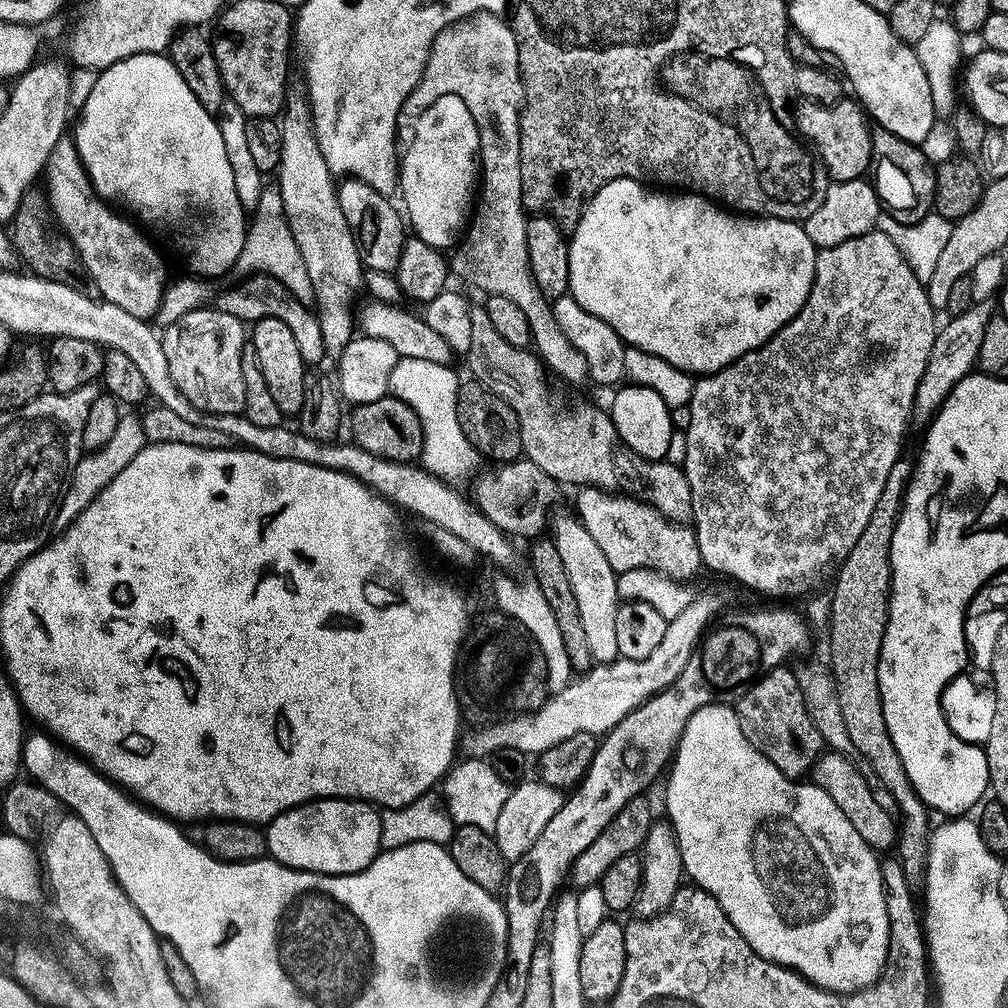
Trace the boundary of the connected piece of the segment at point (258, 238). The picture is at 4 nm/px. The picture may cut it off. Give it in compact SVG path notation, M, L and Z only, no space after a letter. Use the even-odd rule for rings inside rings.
M264 195L259 208L251 217L250 227L244 237L244 249L234 269L235 275L240 275L240 278L247 278L253 274L272 276L278 282L282 282L298 298L298 302L313 309L316 305L316 291L309 270L306 269L305 259L302 258L301 248L292 237L287 223L272 224L272 200L271 195Z

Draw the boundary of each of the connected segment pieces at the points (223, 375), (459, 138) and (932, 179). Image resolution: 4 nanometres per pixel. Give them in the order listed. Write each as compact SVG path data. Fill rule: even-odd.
M205 306L201 308L200 311L186 314L186 318L174 322L174 326L170 326L163 333L162 339L164 341L164 349L166 350L166 362L170 364L170 378L174 380L174 386L176 386L198 410L206 411L210 413L210 415L241 415L241 413L243 413L244 407L246 406L246 381L242 379L242 354L244 353L246 343L245 321L234 318L234 314L218 312L215 307Z
M446 95L419 119L414 140L403 153L399 169L399 191L402 196L404 192L405 205L403 204L403 207L406 209L406 216L410 221L414 236L426 242L427 246L439 250L455 249L469 227L470 217L473 215L474 205L478 200L478 185L482 180L478 126L462 98Z
M873 131L870 180L881 205L903 224L922 223L936 207L936 168L924 151L889 132Z

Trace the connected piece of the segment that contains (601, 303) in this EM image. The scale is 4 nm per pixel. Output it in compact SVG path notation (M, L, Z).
M633 180L610 182L588 203L580 225L571 233L570 243L570 294L594 318L602 318L622 337L628 348L637 348L646 354L656 355L681 371L689 374L711 374L721 372L746 354L758 350L774 339L787 324L806 306L810 290L816 281L816 258L818 249L810 242L807 227L791 220L769 220L749 218L744 214L733 214L721 205L695 194L665 194L660 190L639 184Z

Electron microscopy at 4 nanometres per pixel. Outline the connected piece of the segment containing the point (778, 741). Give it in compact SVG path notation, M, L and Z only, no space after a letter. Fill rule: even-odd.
M787 667L776 668L755 681L743 693L744 701L735 705L742 726L742 734L789 780L799 781L816 767L817 760L825 755L826 745L814 718L808 709L808 701L800 688L800 677Z

